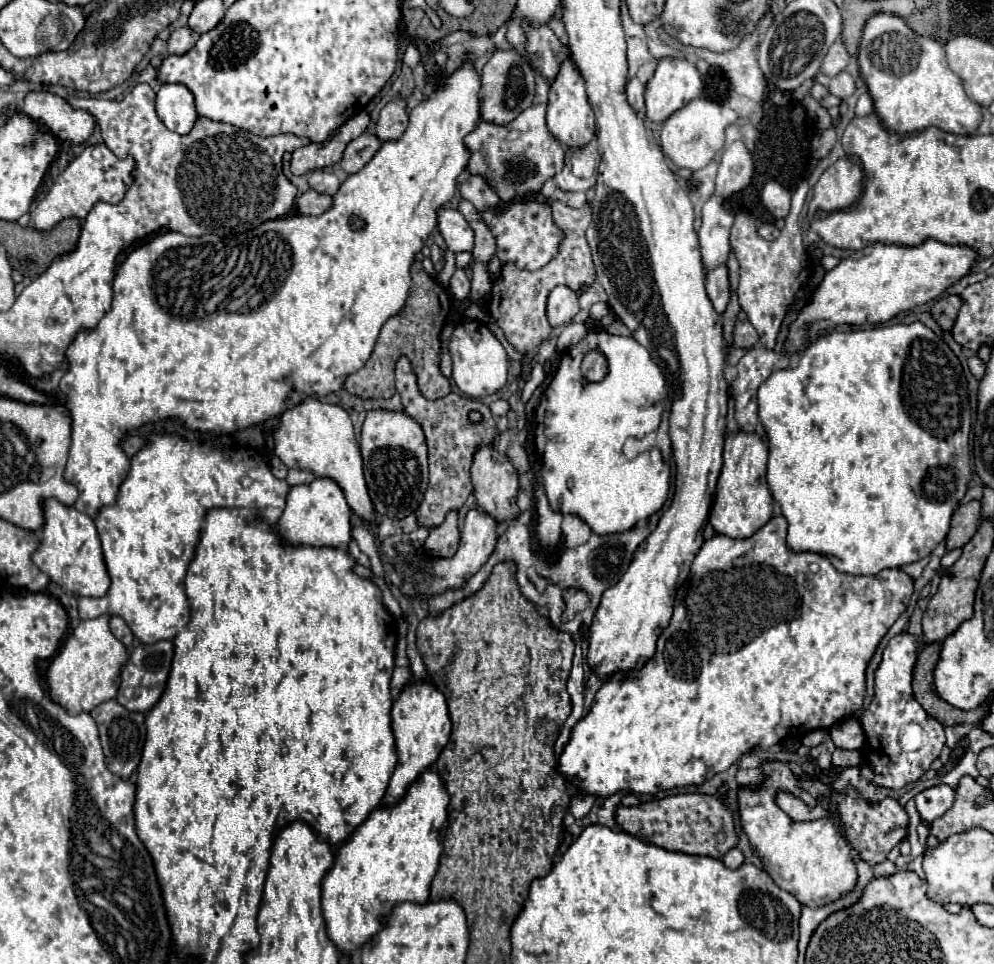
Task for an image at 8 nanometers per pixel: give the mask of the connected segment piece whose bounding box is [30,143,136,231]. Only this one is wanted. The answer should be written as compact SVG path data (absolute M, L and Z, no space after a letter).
M104 143L86 147L54 179L54 185L50 187L48 195L36 205L36 209L32 209L30 217L32 217L34 225L36 225L36 229L46 231L46 229L54 227L58 221L66 219L66 217L86 217L88 211L100 201L106 201L106 203L122 201L122 195L134 183L134 169L136 169L136 161L132 157L120 159Z

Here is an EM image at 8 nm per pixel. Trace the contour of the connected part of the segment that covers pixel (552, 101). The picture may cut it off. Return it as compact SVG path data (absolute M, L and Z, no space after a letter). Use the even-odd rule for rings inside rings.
M568 57L560 63L558 75L550 83L548 95L548 113L546 113L550 133L564 145L564 147L584 147L596 133L596 117L588 103L584 79L576 67L576 63Z

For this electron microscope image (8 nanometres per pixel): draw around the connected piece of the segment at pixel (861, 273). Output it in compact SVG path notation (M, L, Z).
M926 239L912 247L874 243L870 255L860 259L842 259L838 267L826 273L812 301L790 325L790 335L784 347L788 353L796 353L820 329L832 329L836 325L886 323L900 311L908 311L940 297L948 287L966 277L976 261L978 251L968 245L946 245L934 239Z

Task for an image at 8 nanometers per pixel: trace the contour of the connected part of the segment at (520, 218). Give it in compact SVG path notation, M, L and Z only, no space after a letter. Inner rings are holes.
M514 201L506 209L486 209L478 213L496 239L496 257L502 263L512 263L518 269L538 271L548 265L564 241L564 231L554 223L548 203L538 201Z

